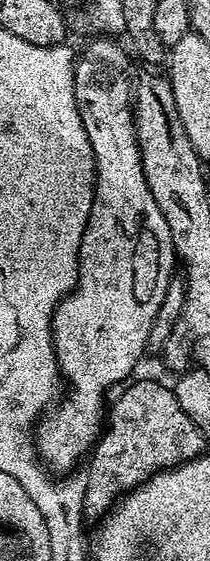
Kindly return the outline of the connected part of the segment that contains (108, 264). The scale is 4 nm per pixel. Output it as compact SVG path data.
M95 37L90 41L92 43L75 60L75 104L95 154L95 196L79 246L79 277L75 288L51 314L51 344L68 391L67 396L65 391L40 418L34 430L35 449L40 460L52 472L62 473L70 472L74 468L71 466L94 448L105 419L103 391L109 390L114 383L122 384L132 378L131 370L145 355L153 321L163 307L167 287L177 267L169 225L165 225L161 209L157 209L157 201L153 201L153 193L149 193L145 169L141 165L141 149L135 132L133 79L127 76L127 55L115 44L118 42L114 38Z

